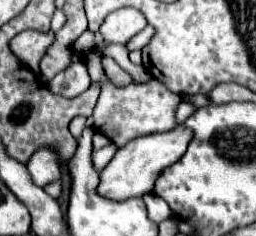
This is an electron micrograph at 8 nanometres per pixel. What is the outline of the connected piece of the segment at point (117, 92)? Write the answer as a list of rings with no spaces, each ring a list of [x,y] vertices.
[[[100,49],[86,55],[86,65],[88,65],[88,73],[90,73],[92,81],[102,83],[100,101],[96,103],[94,113],[92,113],[96,131],[104,133],[118,147],[124,147],[134,137],[150,135],[150,133],[158,133],[158,131],[168,131],[168,129],[174,129],[178,125],[174,121],[174,109],[180,103],[180,95],[168,91],[166,85],[156,81],[156,79],[152,79],[148,83],[142,83],[142,85],[140,83],[130,83],[128,87],[114,87],[104,79],[100,57],[102,57]]]

